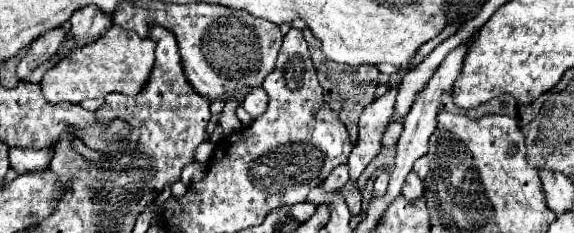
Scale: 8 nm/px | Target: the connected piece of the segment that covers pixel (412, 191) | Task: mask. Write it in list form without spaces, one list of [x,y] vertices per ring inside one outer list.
[[[410,173],[410,175],[408,175],[408,181],[404,183],[402,195],[404,195],[408,201],[414,201],[414,199],[418,199],[422,193],[424,193],[424,183],[422,183],[422,179],[418,179],[416,173]]]

